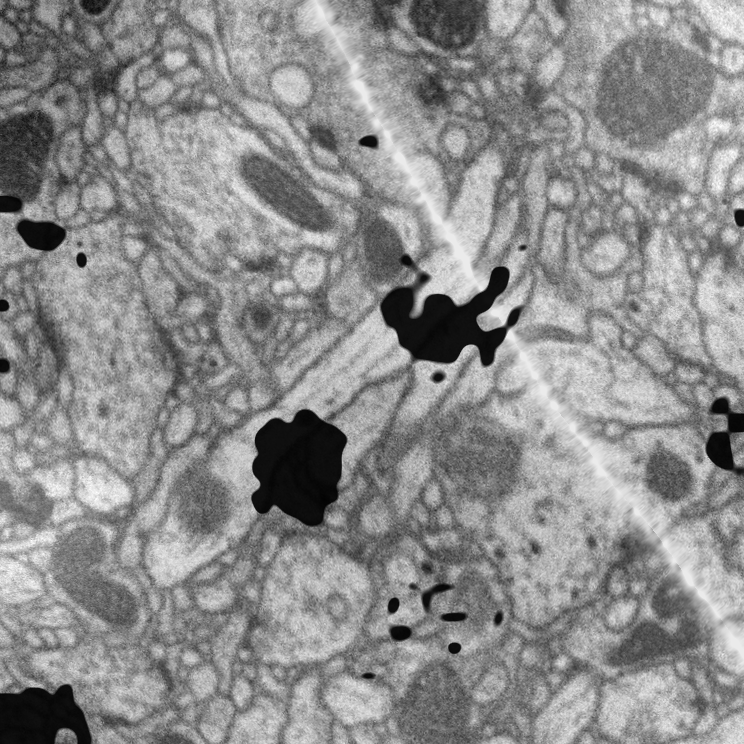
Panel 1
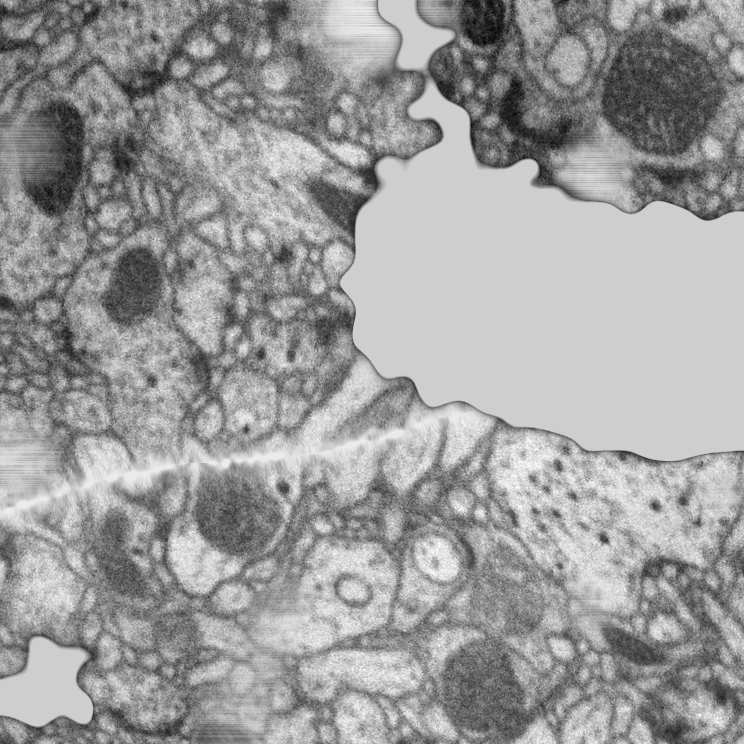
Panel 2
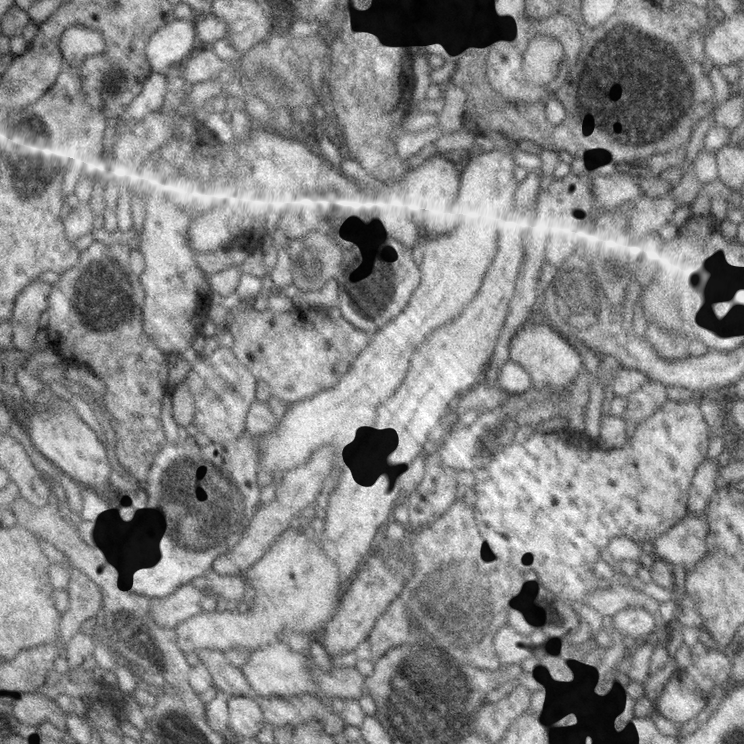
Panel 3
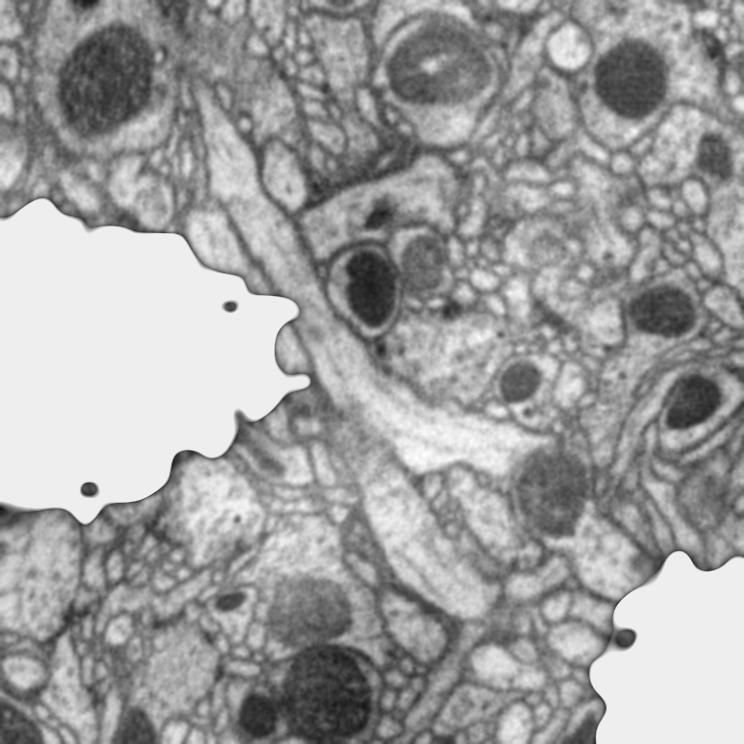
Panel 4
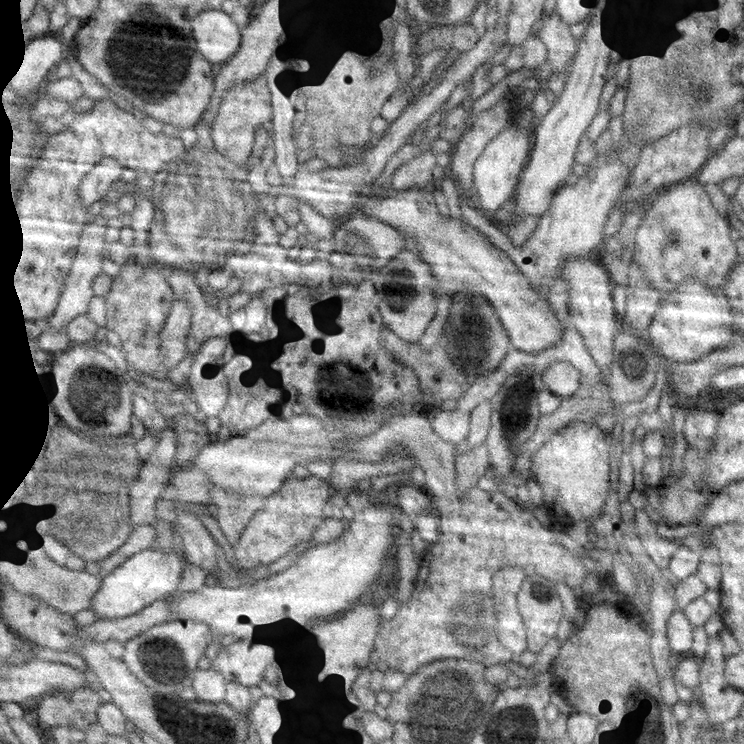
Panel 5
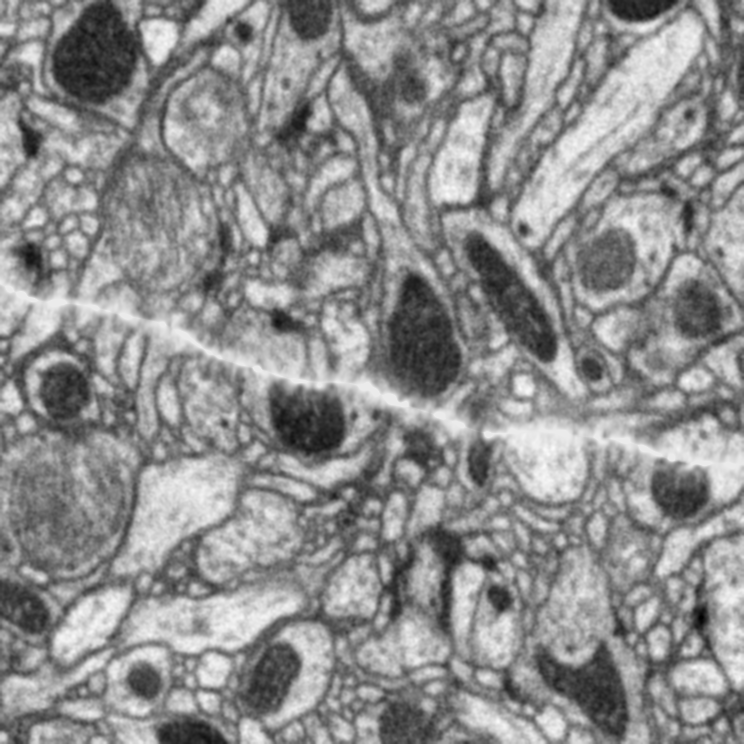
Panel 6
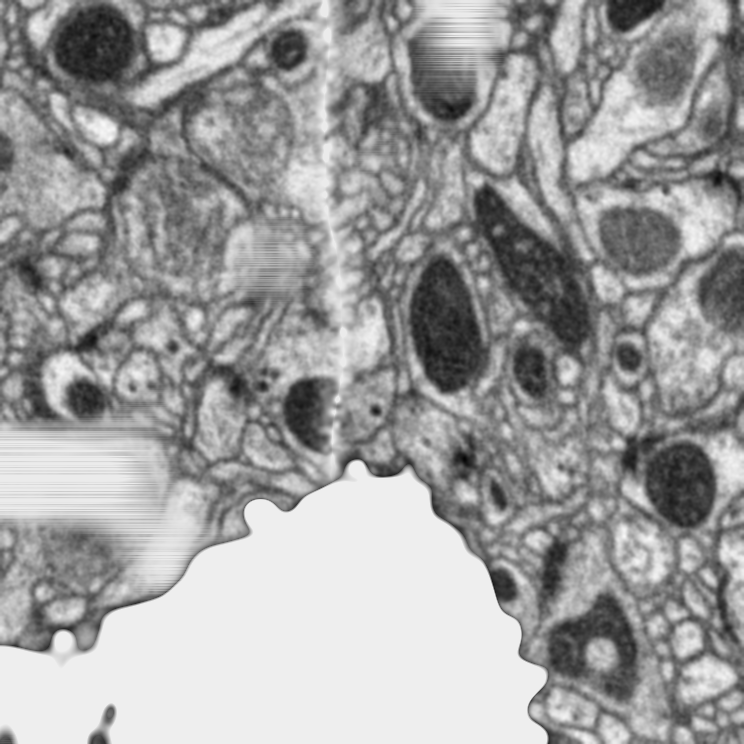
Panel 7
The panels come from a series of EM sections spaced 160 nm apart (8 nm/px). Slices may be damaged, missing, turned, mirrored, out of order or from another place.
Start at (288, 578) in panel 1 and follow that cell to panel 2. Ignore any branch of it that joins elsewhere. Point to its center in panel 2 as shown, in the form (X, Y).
(319, 622)

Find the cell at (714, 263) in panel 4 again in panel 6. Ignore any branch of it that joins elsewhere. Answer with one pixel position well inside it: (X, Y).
(43, 327)

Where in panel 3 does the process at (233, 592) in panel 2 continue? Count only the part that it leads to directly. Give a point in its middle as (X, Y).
(185, 603)

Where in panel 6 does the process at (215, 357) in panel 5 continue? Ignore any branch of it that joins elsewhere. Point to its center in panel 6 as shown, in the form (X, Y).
(170, 404)

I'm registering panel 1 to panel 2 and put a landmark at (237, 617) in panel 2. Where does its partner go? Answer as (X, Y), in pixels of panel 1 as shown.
(194, 620)

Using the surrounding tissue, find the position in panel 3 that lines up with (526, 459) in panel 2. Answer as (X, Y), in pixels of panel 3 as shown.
(498, 456)

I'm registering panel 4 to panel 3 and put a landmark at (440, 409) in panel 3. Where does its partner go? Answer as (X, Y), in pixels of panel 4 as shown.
(313, 428)

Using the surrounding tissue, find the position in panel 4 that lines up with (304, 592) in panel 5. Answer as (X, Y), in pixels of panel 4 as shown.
(481, 597)

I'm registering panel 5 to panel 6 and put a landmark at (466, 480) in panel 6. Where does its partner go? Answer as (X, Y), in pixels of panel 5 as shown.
(498, 479)

